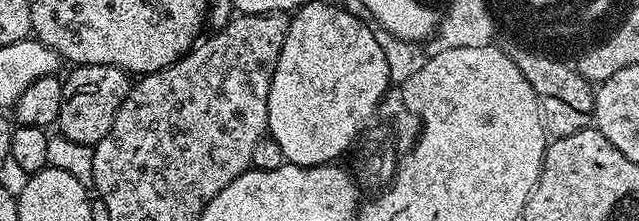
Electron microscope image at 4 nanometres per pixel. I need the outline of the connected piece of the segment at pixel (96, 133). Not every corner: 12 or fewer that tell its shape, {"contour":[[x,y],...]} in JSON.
{"contour":[[81,64],[63,80],[58,135],[93,146],[133,80]]}

